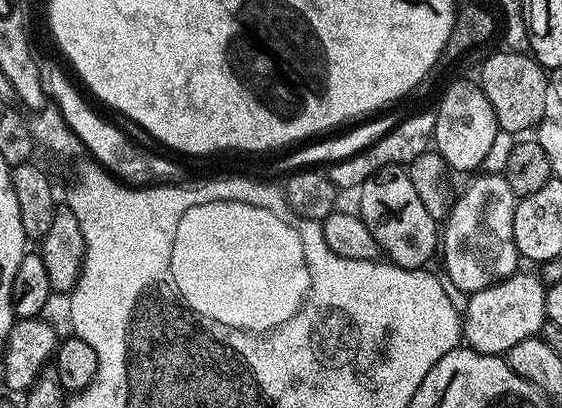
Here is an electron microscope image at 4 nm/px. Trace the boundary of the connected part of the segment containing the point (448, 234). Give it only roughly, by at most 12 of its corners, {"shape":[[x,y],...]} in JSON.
{"shape":[[481,174],[452,201],[439,240],[462,294],[519,268],[518,197]]}

